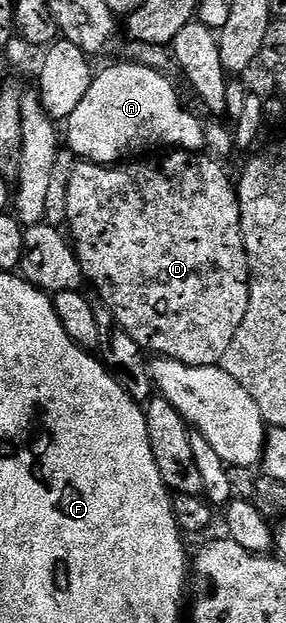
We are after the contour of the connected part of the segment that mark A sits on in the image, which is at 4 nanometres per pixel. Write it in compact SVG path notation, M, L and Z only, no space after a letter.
M111 66L100 74L98 71L92 77L85 100L77 104L70 118L66 119L65 126L66 149L70 150L76 159L100 164L119 164L132 156L139 156L142 150L153 149L154 146L167 146L163 148L178 148L192 152L202 151L205 146L204 123L199 123L183 107L174 86L163 75L147 66Z

